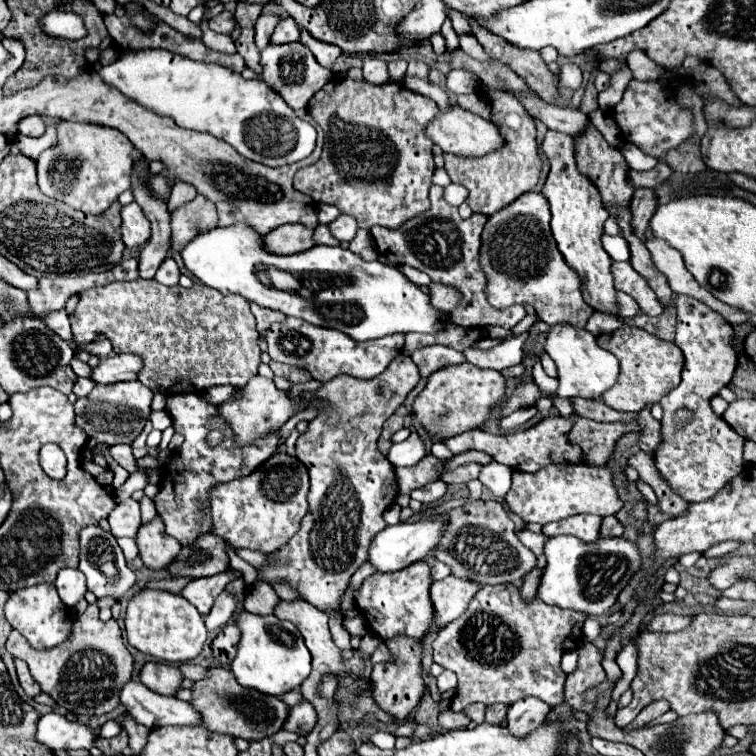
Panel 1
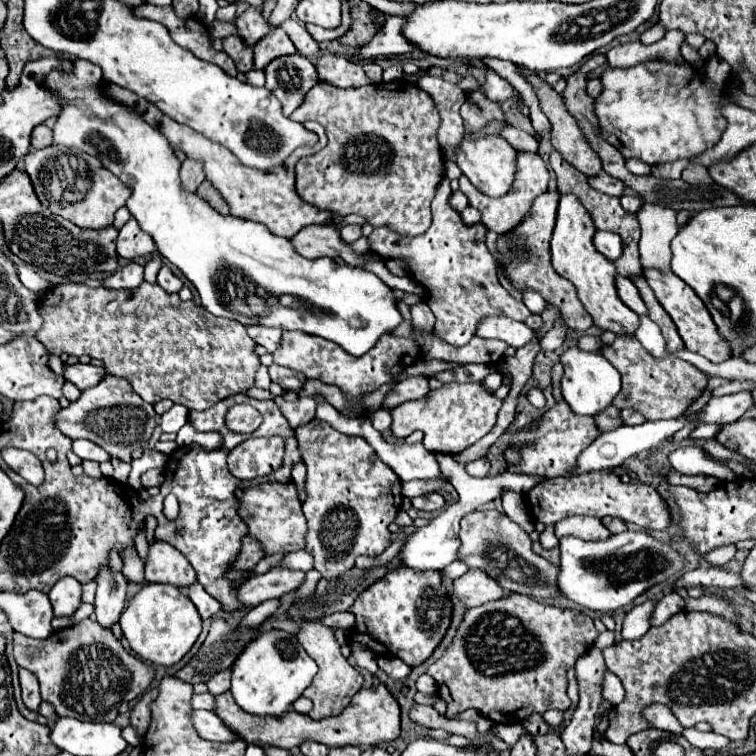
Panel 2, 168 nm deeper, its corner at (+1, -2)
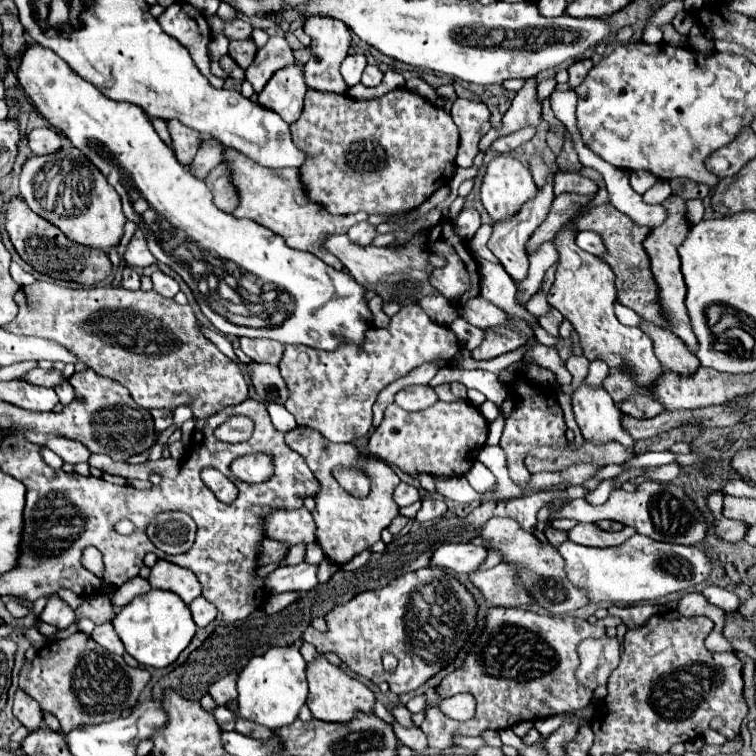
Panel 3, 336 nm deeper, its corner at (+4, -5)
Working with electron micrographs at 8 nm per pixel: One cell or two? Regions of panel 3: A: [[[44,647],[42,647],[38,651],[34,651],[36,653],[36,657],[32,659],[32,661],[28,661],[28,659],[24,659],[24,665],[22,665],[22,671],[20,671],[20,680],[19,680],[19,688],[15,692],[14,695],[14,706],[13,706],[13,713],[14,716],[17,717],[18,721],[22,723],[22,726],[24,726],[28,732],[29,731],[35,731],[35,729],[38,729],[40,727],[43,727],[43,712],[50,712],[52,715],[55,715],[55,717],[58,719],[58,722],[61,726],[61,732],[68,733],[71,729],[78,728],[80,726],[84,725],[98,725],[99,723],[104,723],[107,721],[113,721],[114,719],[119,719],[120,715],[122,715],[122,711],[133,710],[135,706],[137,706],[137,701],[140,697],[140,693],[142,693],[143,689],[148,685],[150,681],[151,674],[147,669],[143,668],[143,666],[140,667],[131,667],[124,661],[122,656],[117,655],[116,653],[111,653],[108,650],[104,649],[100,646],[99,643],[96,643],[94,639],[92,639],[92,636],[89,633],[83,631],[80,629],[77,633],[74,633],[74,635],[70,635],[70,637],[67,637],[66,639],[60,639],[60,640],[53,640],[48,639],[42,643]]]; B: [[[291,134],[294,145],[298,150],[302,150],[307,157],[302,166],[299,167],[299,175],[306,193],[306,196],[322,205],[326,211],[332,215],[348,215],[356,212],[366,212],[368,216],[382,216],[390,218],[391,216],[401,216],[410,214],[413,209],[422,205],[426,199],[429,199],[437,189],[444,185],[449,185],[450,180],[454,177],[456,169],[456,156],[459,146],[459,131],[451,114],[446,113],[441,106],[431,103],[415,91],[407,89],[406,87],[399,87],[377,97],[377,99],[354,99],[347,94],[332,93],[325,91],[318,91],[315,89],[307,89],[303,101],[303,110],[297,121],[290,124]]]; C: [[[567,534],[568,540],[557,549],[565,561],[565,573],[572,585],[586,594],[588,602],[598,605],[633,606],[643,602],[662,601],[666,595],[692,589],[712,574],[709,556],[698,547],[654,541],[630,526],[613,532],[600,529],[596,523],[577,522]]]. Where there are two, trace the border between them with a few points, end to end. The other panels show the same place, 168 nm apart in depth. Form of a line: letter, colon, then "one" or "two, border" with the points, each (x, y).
A: two, border (19, 688), (31, 696), (43, 711)
B: one
C: two, border (637, 532), (620, 544), (613, 546), (587, 546), (568, 540)

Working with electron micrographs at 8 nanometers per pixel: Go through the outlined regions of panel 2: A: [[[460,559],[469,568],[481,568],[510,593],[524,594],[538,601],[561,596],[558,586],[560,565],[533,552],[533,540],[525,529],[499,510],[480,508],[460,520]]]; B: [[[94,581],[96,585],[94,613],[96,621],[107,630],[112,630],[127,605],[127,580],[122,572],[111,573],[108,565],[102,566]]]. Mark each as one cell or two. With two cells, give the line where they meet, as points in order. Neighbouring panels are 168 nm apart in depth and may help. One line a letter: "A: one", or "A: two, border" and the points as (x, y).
A: one
B: one

